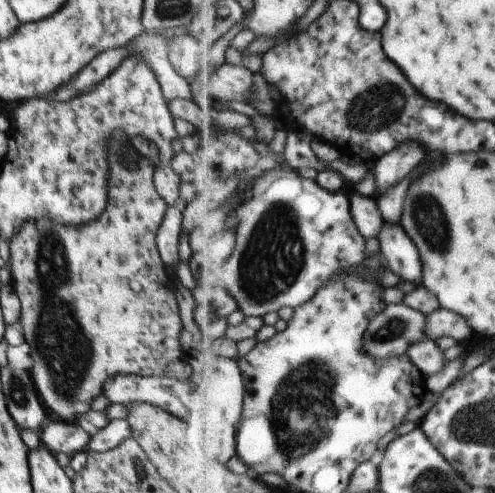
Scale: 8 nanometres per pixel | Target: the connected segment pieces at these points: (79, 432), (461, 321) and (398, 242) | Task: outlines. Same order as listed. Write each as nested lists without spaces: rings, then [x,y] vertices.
[[[61,420],[46,422],[40,430],[41,442],[52,454],[64,452],[71,457],[75,452],[86,451],[93,428],[84,423]]]
[[[439,308],[428,316],[427,331],[432,341],[442,336],[452,336],[459,342],[466,342],[474,334],[474,328],[470,326],[470,322],[462,314],[452,309]]]
[[[385,222],[379,239],[390,268],[403,280],[415,282],[418,287],[424,286],[422,255],[404,226]]]

